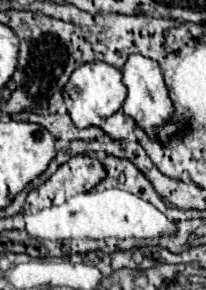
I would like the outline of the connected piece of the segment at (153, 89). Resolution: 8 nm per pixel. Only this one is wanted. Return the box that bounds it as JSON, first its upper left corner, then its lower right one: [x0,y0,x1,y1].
[121,54,181,140]

